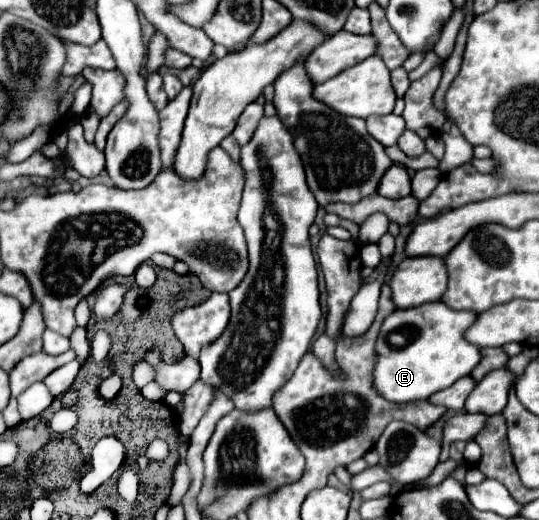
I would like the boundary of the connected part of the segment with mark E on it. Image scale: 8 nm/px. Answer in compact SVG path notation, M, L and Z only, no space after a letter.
M429 302L389 314L381 324L375 342L375 392L389 402L405 404L427 400L431 394L451 386L455 380L469 376L479 362L479 348L469 344L463 338L463 332L473 324L473 320L475 312L451 310L443 302Z

